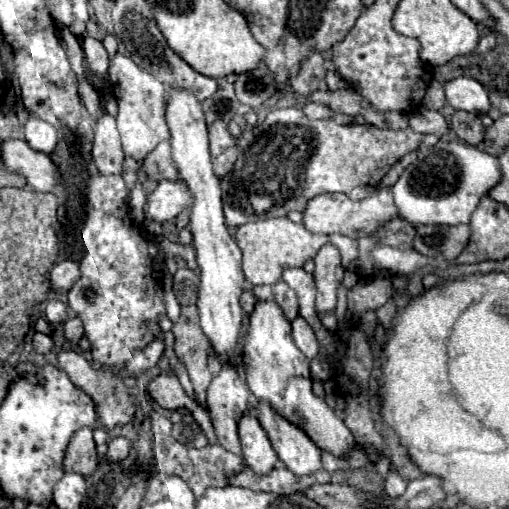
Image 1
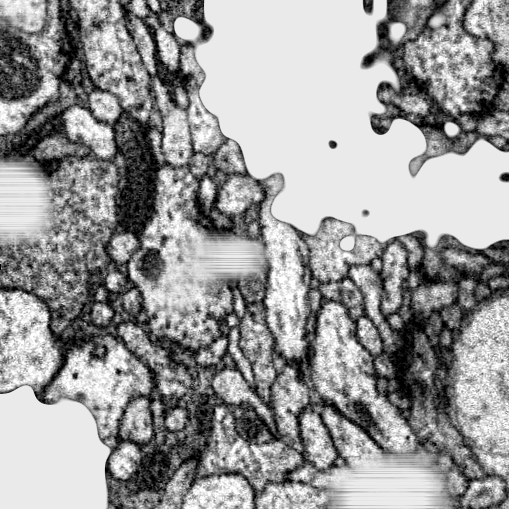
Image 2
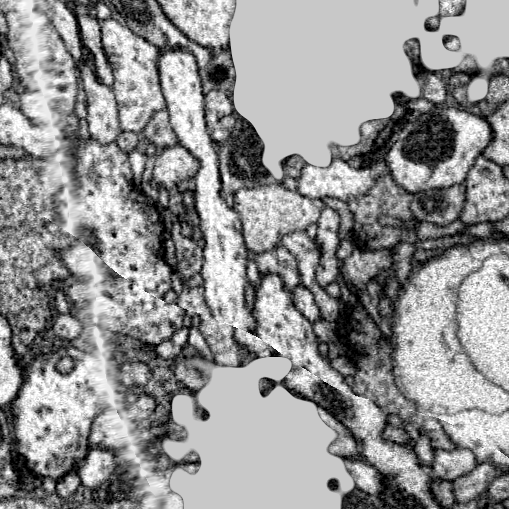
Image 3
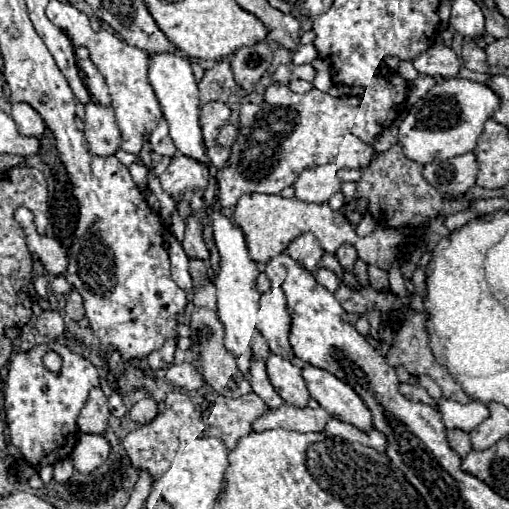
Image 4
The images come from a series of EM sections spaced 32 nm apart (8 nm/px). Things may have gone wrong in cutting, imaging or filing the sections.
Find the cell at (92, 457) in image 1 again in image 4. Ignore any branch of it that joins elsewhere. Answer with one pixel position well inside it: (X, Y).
(93, 420)

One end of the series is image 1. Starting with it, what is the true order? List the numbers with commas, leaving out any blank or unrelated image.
1, 2, 3, 4

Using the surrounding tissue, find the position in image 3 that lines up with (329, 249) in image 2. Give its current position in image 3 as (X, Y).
(262, 219)

